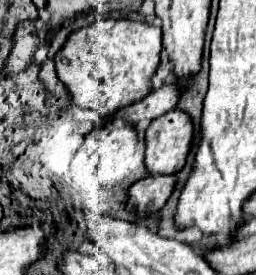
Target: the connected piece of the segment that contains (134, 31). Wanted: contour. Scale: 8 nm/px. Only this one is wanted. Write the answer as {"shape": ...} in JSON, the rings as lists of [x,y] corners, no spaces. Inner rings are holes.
{"shape":[[[96,21],[72,33],[56,55],[56,75],[80,109],[114,115],[118,109],[144,99],[152,91],[152,77],[160,65],[162,31],[140,21]],[[68,59],[68,63],[62,61]]]}

